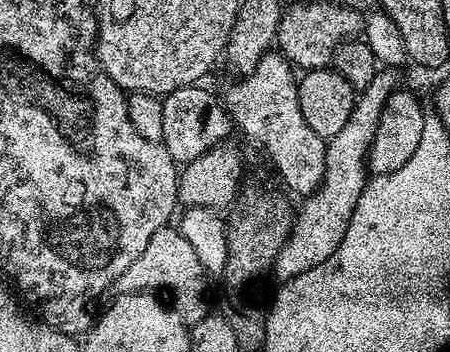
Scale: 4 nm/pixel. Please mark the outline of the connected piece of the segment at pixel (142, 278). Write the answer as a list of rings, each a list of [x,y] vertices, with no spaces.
[[[168,224],[160,228],[160,232],[153,234],[152,240],[148,240],[148,245],[144,247],[144,252],[140,252],[138,259],[114,281],[113,289],[118,294],[153,292],[165,299],[176,312],[176,316],[180,316],[180,320],[191,327],[208,313],[206,282],[208,275],[204,268],[200,268],[200,260],[188,240],[184,240],[181,229],[174,227],[173,230],[173,225]]]

